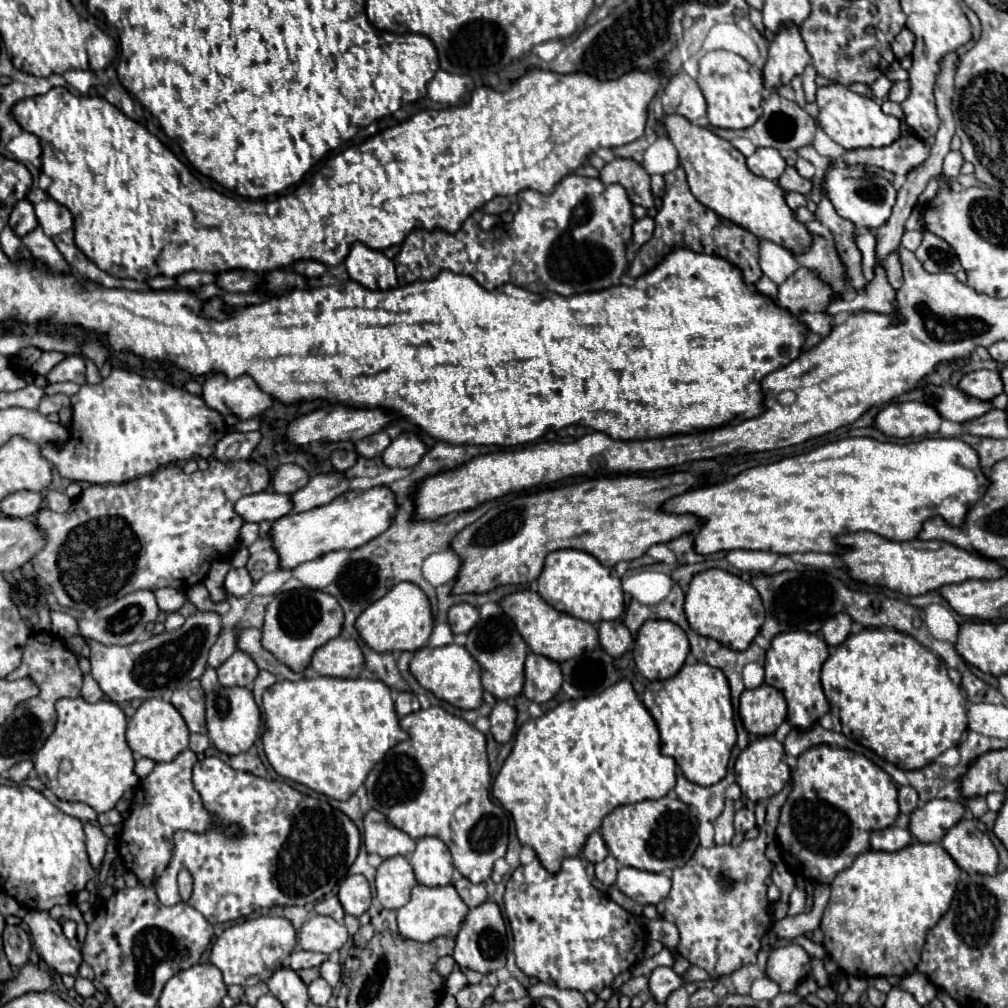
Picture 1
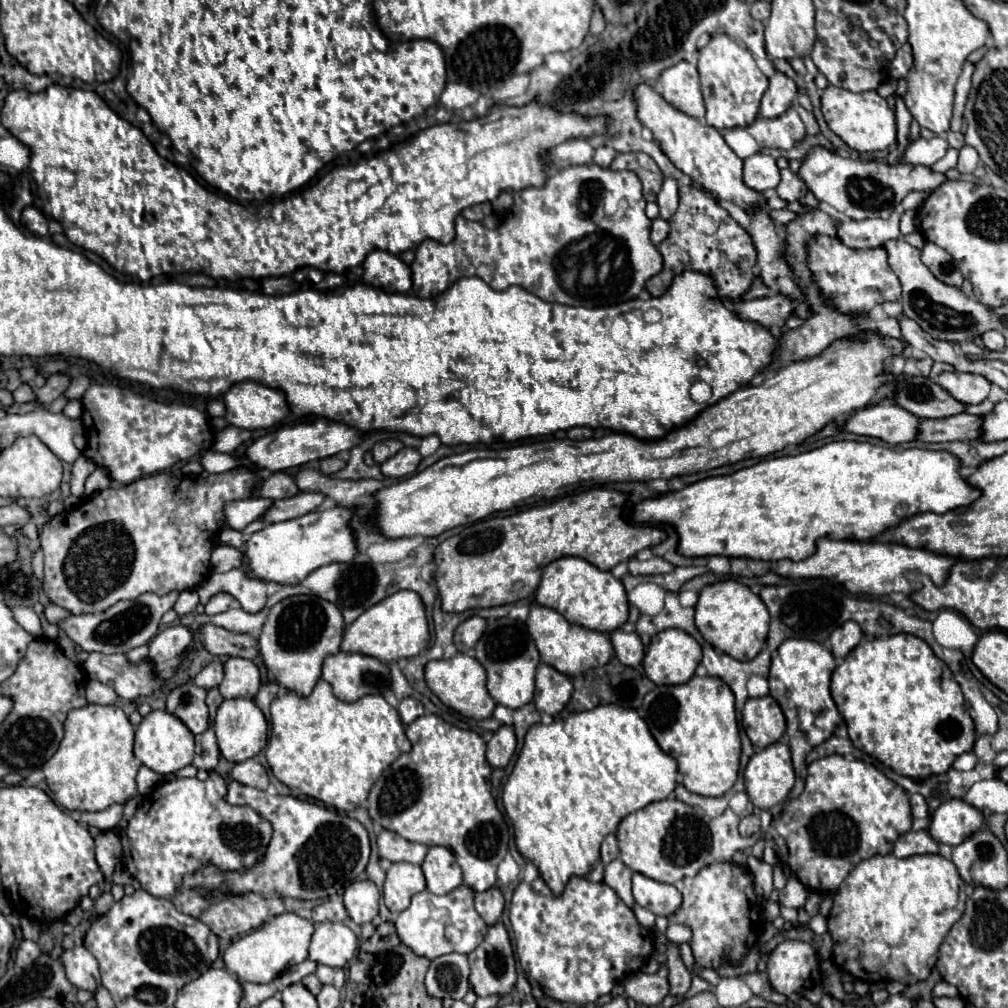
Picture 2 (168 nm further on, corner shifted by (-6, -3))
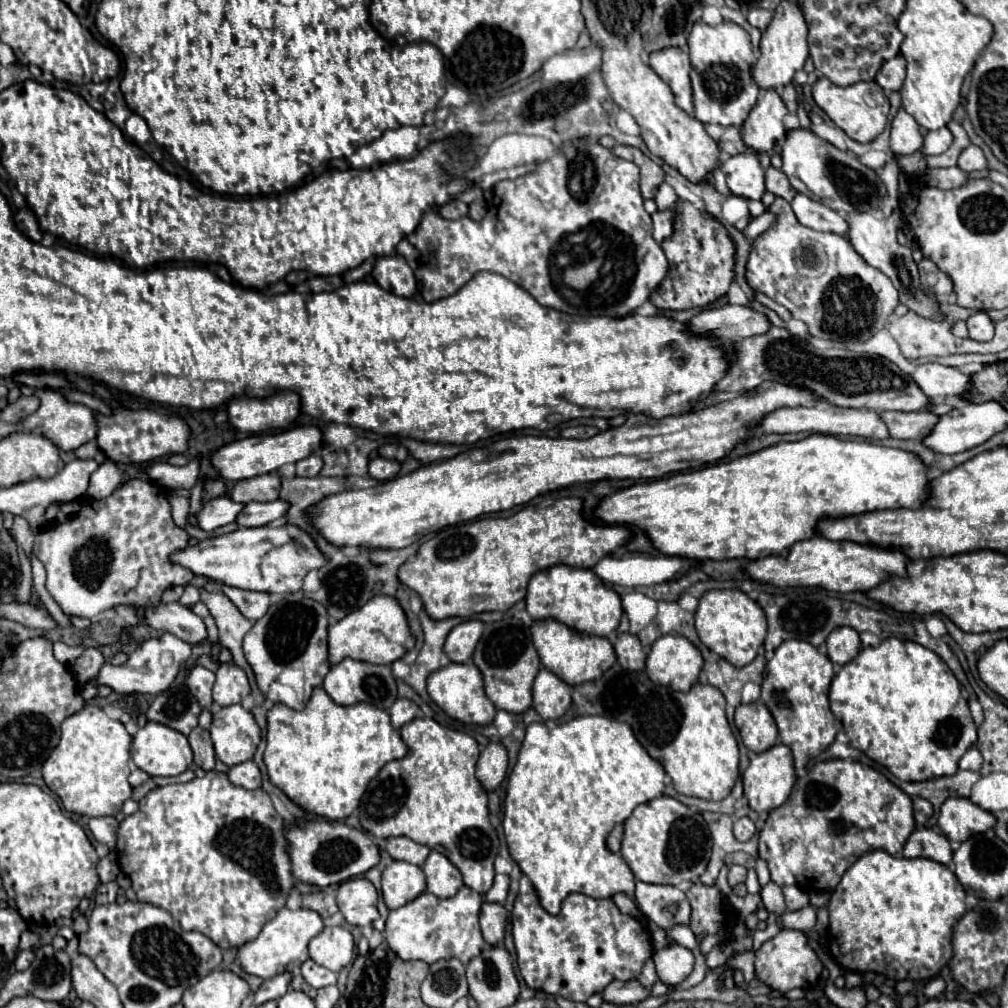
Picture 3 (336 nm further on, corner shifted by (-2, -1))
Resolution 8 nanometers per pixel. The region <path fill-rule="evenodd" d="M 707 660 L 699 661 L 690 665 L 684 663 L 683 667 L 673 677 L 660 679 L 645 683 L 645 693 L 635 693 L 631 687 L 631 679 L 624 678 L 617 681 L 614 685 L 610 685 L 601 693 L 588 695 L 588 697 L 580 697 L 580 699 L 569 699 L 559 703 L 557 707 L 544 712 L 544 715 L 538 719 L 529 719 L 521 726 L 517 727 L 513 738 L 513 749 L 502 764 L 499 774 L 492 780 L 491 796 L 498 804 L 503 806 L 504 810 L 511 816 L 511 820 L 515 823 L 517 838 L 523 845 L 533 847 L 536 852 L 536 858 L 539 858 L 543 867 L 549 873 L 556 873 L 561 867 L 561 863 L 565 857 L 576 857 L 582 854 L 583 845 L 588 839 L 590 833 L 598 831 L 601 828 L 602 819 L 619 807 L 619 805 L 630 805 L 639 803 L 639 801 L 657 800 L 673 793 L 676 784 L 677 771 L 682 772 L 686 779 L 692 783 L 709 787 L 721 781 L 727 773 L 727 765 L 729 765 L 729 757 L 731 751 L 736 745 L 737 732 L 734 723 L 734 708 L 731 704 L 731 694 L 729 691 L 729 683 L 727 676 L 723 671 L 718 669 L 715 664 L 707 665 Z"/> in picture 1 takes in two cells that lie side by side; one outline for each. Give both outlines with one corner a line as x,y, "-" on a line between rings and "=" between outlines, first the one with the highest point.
707,662
684,663
673,677
645,683
645,693
640,693
643,705
659,728
661,753
673,757
678,771
702,787
715,785
725,777
737,741
727,676
=
624,678
617,681
614,685
610,685
601,693
588,695
588,697
580,697
580,699
569,699
559,703
557,707
544,712
544,715
538,719
529,719
521,726
517,727
513,738
513,749
502,764
499,774
492,780
491,796
498,804
503,806
504,810
511,816
511,820
515,823
517,838
523,845
533,847
536,852
536,858
539,858
543,867
549,873
556,873
561,867
561,863
565,857
576,857
582,854
583,845
588,839
590,833
598,831
601,828
602,819
619,807
619,805
630,805
639,803
639,801
657,800
673,793
676,784
676,774
678,766
675,759
667,755
663,755
660,750
660,733
651,713
647,707
643,705
641,695
633,691
631,679

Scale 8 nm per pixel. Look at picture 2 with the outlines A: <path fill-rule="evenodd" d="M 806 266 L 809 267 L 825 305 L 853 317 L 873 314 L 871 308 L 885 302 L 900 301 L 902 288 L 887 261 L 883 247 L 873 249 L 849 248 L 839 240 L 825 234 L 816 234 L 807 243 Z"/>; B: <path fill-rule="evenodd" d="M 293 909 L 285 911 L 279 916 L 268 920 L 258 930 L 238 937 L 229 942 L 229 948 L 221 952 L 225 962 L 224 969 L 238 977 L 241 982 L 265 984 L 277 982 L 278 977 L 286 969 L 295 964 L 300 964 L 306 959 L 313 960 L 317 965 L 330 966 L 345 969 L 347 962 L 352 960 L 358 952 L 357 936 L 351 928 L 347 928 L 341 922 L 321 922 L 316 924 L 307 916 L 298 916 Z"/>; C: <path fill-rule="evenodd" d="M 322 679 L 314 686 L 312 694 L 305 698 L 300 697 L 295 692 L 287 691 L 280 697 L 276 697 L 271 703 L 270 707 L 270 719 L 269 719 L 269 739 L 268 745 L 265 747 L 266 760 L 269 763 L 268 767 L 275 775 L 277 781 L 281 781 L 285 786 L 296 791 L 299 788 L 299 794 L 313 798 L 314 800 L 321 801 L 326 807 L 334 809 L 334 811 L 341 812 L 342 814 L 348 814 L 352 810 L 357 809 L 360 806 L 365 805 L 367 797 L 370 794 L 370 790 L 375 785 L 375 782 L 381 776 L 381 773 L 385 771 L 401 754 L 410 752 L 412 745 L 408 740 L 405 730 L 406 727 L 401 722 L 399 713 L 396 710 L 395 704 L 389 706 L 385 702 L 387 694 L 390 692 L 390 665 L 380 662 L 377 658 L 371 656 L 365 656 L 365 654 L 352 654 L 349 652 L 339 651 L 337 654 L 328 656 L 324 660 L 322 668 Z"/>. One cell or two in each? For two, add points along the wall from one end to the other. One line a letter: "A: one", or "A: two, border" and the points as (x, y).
A: one
B: two, border (315, 925), (307, 949), (308, 958)
C: two, border (323, 680), (337, 697), (345, 701), (352, 701), (368, 693), (386, 696)

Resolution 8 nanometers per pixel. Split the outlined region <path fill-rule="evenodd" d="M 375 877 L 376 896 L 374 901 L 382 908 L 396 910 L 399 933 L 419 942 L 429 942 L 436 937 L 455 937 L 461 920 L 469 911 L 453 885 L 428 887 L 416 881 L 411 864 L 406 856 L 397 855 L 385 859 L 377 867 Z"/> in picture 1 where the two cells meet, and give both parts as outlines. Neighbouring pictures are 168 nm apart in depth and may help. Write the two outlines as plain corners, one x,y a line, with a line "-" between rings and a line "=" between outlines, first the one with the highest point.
406,856
385,859
377,867
374,901
382,908
399,910
411,899
411,890
418,884
=
417,884
411,890
411,899
399,910
396,910
399,933
419,942
429,942
436,937
455,937
461,927
461,920
469,911
453,885
428,887

